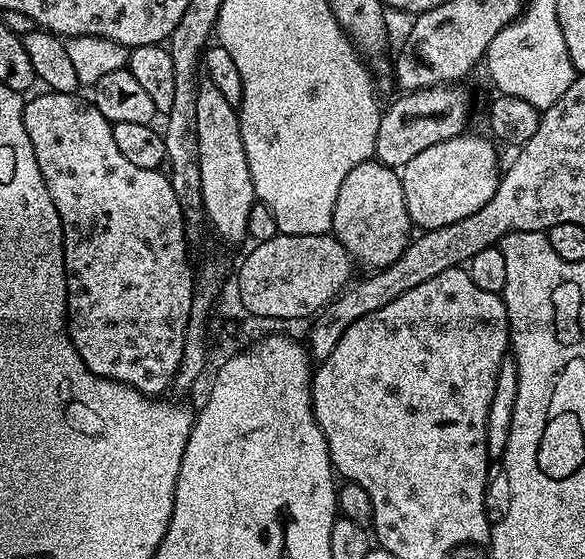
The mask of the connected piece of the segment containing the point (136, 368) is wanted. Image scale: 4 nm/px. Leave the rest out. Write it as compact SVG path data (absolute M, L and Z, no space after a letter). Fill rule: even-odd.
M43 91L40 97L26 102L23 107L25 131L29 131L29 143L33 143L33 155L37 155L37 167L41 167L41 179L45 179L45 187L49 187L49 199L53 199L53 207L57 207L57 215L63 232L63 262L67 276L67 334L71 336L77 355L93 371L93 375L120 381L132 385L137 391L148 395L163 395L172 388L172 381L177 375L185 346L186 323L189 322L191 300L195 297L196 274L191 274L191 261L187 258L189 246L181 203L177 203L177 195L173 195L170 176L159 169L136 167L129 163L125 155L121 155L117 142L113 140L112 122L95 109L94 104L85 102L75 93L53 93Z

